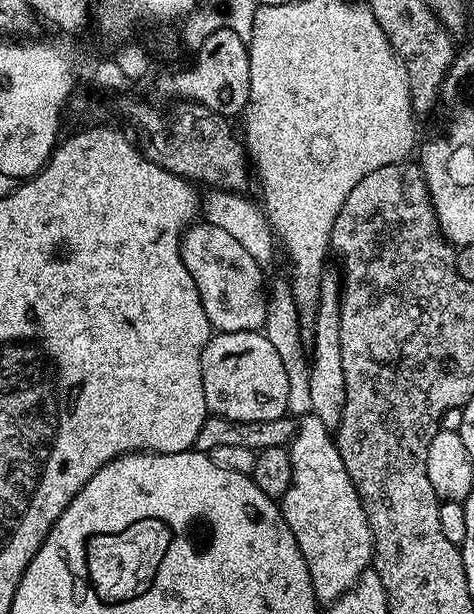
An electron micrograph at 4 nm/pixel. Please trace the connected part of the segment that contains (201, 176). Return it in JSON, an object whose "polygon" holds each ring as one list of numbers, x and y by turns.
{"polygon":[[186,102,181,107,176,111,175,121,166,130,154,133,154,140,150,140,150,152,145,156,154,165,192,182,200,184,202,181,206,186,227,191,243,191,250,168,245,147,239,139,236,140,229,126,231,123,215,109,201,104]]}

